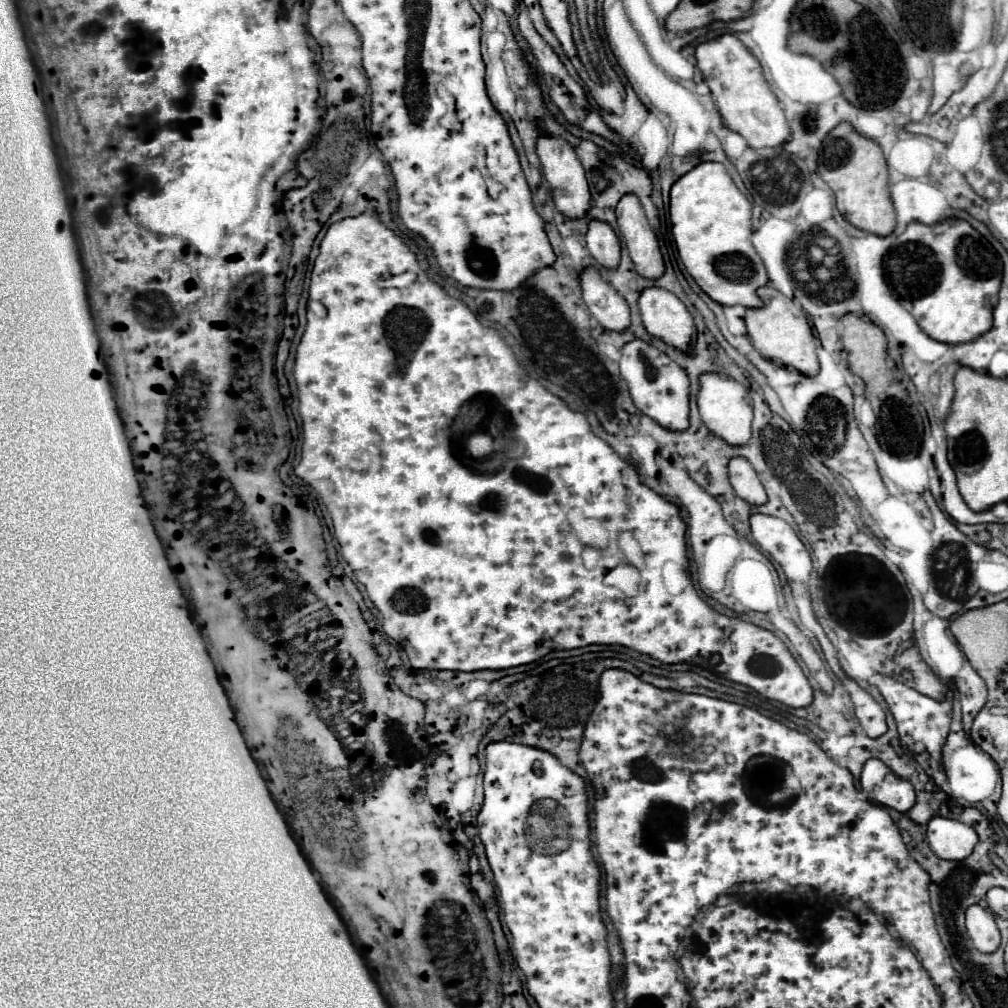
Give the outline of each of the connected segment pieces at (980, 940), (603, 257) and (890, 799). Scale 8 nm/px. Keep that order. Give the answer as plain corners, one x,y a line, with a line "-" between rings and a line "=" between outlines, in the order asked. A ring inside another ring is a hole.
978,904
966,910
966,930
980,952
994,952
1000,944
1000,932
994,914
=
590,220
586,232
586,248
604,268
616,268
620,262
620,242
608,222
=
870,758
866,760
860,776
860,784
868,800
874,800
886,808
908,812
914,802
916,794
908,780
896,776
882,760

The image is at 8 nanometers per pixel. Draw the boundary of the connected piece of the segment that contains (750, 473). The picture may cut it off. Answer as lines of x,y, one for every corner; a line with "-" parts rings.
740,456
730,458
728,472
730,472
730,484
742,500
746,500
752,506
760,506
766,502
764,486
760,484
756,470
750,466
750,462
746,462
746,458

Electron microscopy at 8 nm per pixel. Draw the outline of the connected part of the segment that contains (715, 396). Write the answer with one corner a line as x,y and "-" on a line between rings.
700,374
700,392
698,392
698,410
702,416
702,422
708,426
708,430
728,444
742,446
750,440
750,424
752,424
752,398
746,386
740,382
726,378
724,374

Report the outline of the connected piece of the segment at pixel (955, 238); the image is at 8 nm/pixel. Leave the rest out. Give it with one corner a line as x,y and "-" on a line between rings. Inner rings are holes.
952,218
934,226
908,224
884,258
884,276
894,298
938,342
970,342
992,328
992,310
1002,282
1002,260
966,220

